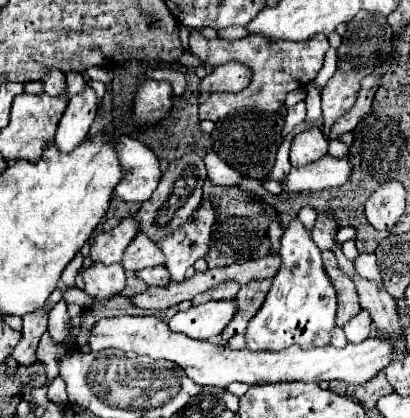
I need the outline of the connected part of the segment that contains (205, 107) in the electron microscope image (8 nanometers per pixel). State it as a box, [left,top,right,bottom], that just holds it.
[190,29,330,123]

